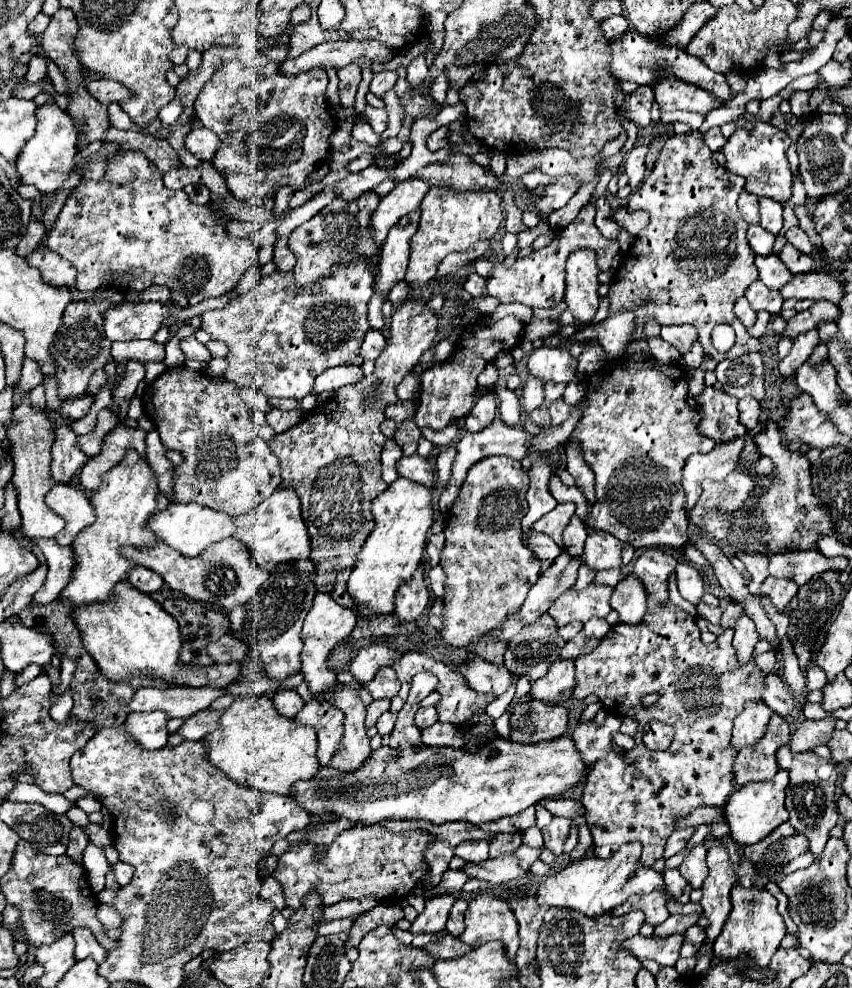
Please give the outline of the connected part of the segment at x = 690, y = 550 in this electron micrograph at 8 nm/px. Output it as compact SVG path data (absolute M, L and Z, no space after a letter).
M689 543L686 545L685 548L685 557L692 563L694 563L697 566L700 567L708 567L710 568L709 562L704 558L702 553L699 551L697 552L697 549L694 548L692 545Z

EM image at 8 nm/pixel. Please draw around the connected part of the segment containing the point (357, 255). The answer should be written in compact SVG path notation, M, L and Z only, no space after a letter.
M364 192L364 196L356 200L334 200L326 208L322 208L316 216L312 216L308 222L298 226L290 236L288 236L288 248L296 256L296 266L294 266L294 280L300 286L306 284L316 284L328 276L332 276L334 266L344 266L356 260L362 262L372 262L370 272L376 276L378 272L378 244L374 244L372 236L372 212L378 208L380 196L372 192Z

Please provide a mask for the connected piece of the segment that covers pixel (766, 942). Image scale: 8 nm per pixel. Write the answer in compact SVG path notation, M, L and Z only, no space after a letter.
M740 882L736 884L736 888L732 888L730 896L732 896L732 912L730 912L720 936L714 940L714 954L720 960L734 960L744 952L760 968L766 968L772 954L780 948L780 940L786 934L784 920L776 910L778 902L768 890L764 890L764 888L744 888Z

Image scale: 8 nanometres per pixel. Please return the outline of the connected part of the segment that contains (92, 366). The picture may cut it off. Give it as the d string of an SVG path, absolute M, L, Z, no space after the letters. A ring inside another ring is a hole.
M108 300L98 302L70 302L68 310L64 312L62 326L58 330L56 342L54 342L54 360L58 366L56 378L60 384L60 398L68 400L72 396L82 396L92 372L102 370L106 362L110 360L110 342L104 336L104 312L108 308L114 308L116 304Z

